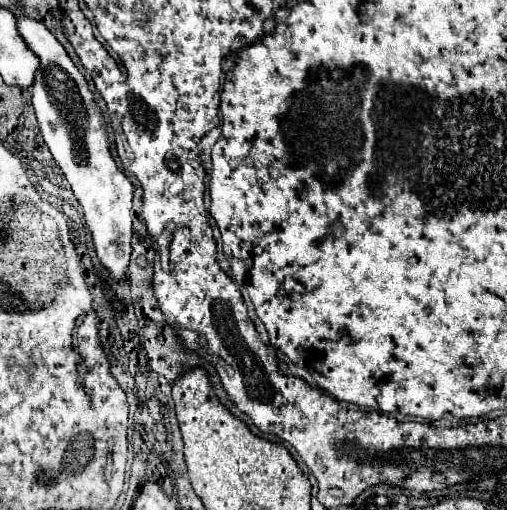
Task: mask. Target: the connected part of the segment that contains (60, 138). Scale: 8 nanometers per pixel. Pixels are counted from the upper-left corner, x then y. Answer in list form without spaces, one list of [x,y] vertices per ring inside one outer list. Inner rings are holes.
[[[21,17],[17,19],[17,27],[25,43],[41,59],[33,83],[33,107],[41,135],[83,209],[85,225],[91,231],[101,265],[115,281],[125,281],[131,257],[131,201],[135,187],[117,167],[117,161],[109,151],[101,109],[87,87],[87,79],[71,61],[65,47],[35,19]]]

